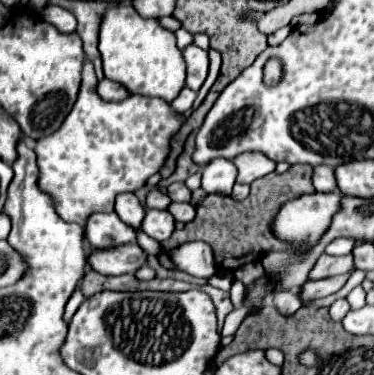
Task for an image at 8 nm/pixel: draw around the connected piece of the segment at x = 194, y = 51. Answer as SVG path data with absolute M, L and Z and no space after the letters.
M196 45L184 49L186 59L186 87L198 91L208 75L208 53Z

